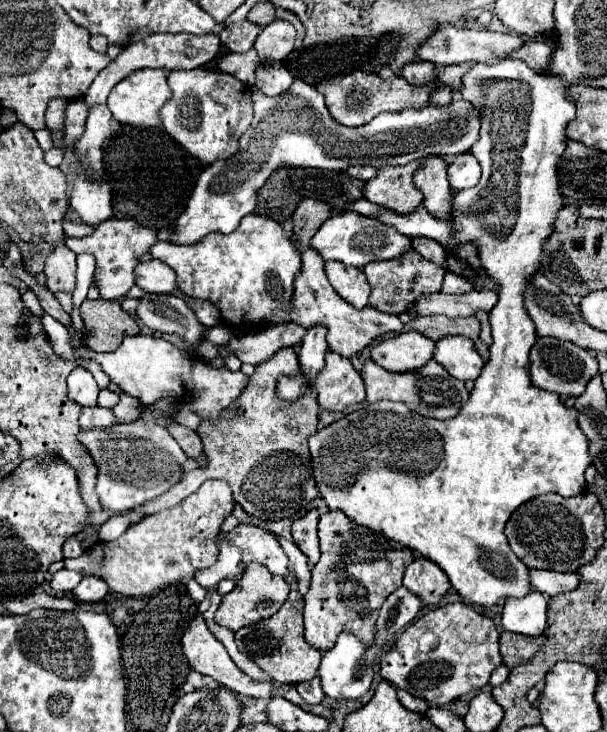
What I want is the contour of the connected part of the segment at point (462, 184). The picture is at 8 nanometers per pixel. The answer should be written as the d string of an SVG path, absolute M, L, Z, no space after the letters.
M470 152L456 156L448 166L448 182L454 190L472 188L478 184L478 180L480 180L480 164Z

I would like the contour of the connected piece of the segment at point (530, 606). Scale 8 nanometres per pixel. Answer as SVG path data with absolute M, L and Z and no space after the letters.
M536 590L524 598L506 598L502 628L516 634L540 636L546 628L546 598Z

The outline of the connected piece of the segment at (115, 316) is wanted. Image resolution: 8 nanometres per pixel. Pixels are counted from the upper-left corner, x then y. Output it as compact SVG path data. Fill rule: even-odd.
M84 300L80 316L86 328L86 344L96 352L112 352L124 336L140 332L136 320L122 310L118 300Z

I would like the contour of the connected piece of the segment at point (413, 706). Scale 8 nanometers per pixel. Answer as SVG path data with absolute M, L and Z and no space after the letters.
M398 690L398 700L400 700L400 704L402 704L404 708L408 708L408 710L412 710L412 712L424 714L424 712L428 710L428 702L426 702L426 700L420 700L420 698L408 694L406 690Z

